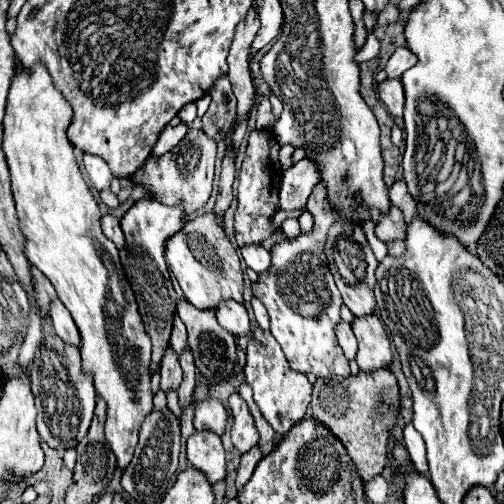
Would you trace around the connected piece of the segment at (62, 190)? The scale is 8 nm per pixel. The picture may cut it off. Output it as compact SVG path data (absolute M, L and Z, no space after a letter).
M36 65L32 73L26 73L22 69L22 73L14 75L10 85L4 115L2 149L12 177L12 195L16 201L18 221L22 233L26 235L26 255L30 263L38 267L56 287L58 299L66 305L78 325L82 369L94 377L94 387L108 405L106 441L114 451L118 465L124 469L132 461L134 447L138 445L140 427L154 407L154 393L150 389L150 335L144 327L136 297L120 265L118 249L110 239L104 237L100 229L100 207L78 169L72 143L66 139L66 127L70 123L70 117L72 109L60 95L60 91L56 91L52 77L44 69L44 65Z

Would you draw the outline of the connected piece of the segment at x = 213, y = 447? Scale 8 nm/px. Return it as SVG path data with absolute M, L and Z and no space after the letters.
M198 431L188 437L188 461L196 467L206 471L210 483L224 479L226 475L226 457L220 435L212 431Z

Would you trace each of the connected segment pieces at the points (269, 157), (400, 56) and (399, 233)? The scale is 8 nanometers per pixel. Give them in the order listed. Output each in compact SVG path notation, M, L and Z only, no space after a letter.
M254 129L248 139L246 157L242 161L240 169L240 181L238 181L238 209L234 215L234 229L236 229L236 243L238 247L250 245L250 243L262 243L268 239L276 229L270 227L270 219L278 209L278 189L280 189L280 177L282 169L278 163L278 149L280 145L274 139L274 133L270 131L258 131Z
M400 47L392 53L384 71L388 73L388 77L402 77L402 73L408 71L410 67L414 67L416 61L418 61L418 57L408 47Z
M392 207L392 211L388 215L380 217L376 237L380 241L392 241L392 239L404 239L406 237L406 223L404 223L400 209Z

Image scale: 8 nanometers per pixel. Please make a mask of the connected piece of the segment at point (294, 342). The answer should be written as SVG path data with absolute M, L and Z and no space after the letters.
M322 181L312 190L306 208L314 217L314 229L310 233L300 233L296 239L282 239L274 243L270 251L272 265L268 271L260 273L256 283L252 283L252 291L254 297L258 297L268 309L270 331L280 343L294 371L306 375L314 373L322 379L348 377L348 359L344 357L334 333L340 321L342 297L324 255L328 229L336 221L336 215L330 211L326 187Z

